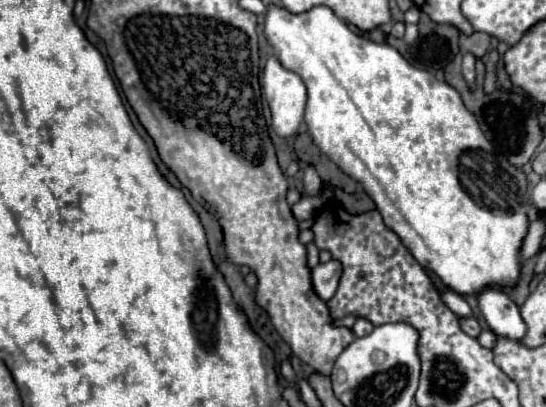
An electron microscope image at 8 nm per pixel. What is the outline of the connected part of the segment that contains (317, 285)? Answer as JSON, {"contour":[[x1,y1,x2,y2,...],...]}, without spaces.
{"contour":[[330,259,328,263,320,263,318,267,312,269,312,283,320,299,324,301,332,299,332,295,338,289,340,275,342,275,342,267,340,267,340,261,336,259]]}

